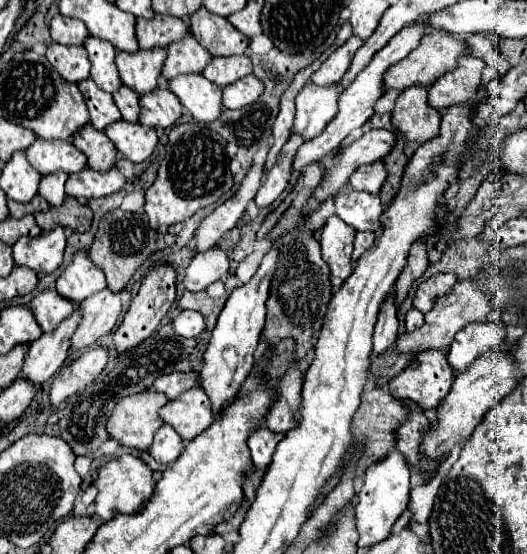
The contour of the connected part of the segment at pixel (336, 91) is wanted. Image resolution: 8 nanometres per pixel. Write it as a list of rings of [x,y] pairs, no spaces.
[[[308,82],[296,96],[296,122],[292,132],[298,132],[304,140],[318,136],[336,116],[340,94],[340,82],[328,86],[316,86],[314,82]]]

